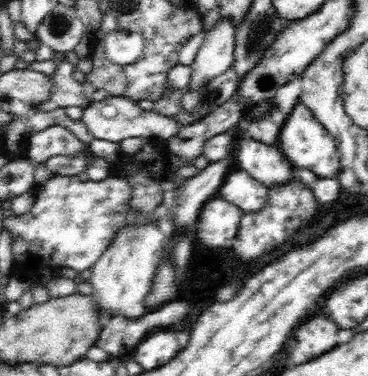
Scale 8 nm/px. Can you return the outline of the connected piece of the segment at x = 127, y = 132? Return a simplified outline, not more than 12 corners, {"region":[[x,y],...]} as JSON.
{"region":[[108,96],[91,101],[85,138],[161,143],[184,127],[173,116]]}

